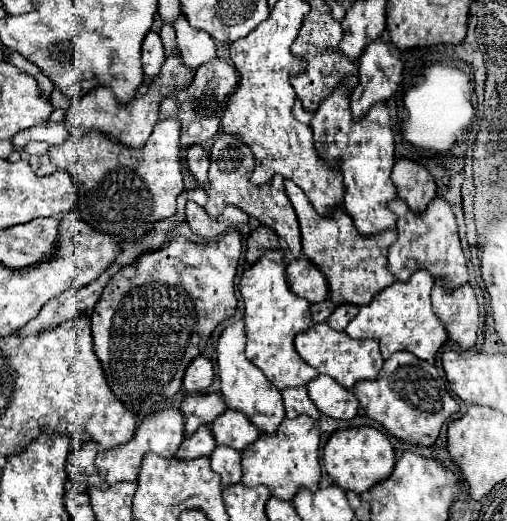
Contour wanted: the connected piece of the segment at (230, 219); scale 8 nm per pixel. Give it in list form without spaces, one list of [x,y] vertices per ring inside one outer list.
[[[187,201],[187,223],[195,235],[199,235],[205,241],[211,241],[219,235],[225,235],[233,225],[249,223],[249,215],[237,211],[237,207],[227,207],[225,215],[221,215],[219,219],[209,219],[203,207],[199,207],[193,201]]]

